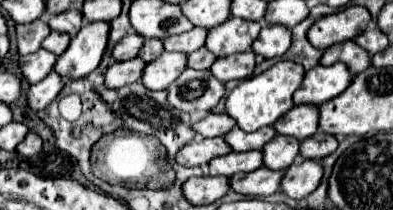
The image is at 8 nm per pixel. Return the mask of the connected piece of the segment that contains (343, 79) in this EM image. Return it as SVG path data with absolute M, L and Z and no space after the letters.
M344 64L314 66L304 74L302 86L294 92L294 104L322 104L342 94L352 82Z

